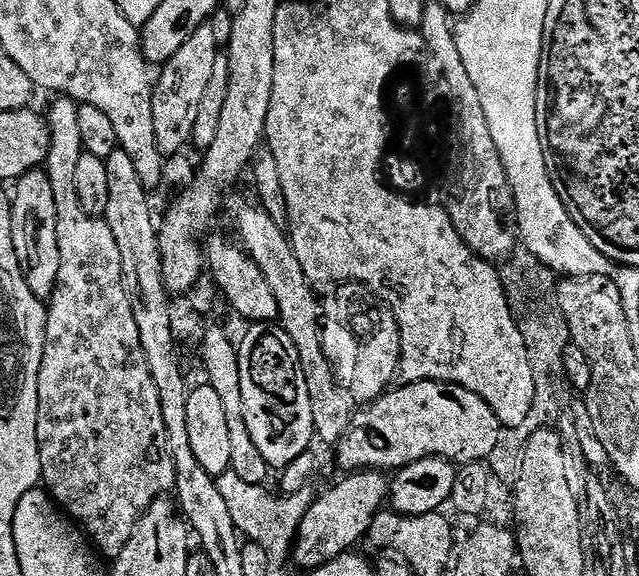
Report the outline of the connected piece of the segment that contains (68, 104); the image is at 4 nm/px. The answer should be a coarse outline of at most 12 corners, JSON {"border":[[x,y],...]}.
{"border":[[47,111],[41,479],[105,558],[176,489],[108,222]]}

